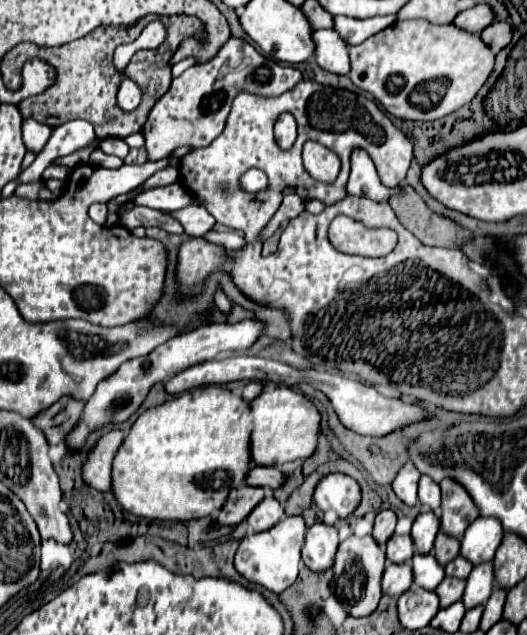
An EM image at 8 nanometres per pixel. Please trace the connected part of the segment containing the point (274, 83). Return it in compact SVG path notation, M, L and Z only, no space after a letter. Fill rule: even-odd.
M231 36L221 50L203 64L197 64L177 76L165 96L157 100L151 108L147 122L141 130L145 138L145 148L149 160L161 160L169 156L175 148L193 146L205 148L217 138L227 122L231 102L237 92L247 90L253 94L271 94L279 96L291 90L301 80L301 72L293 66L281 66L273 58L257 52L249 42Z

